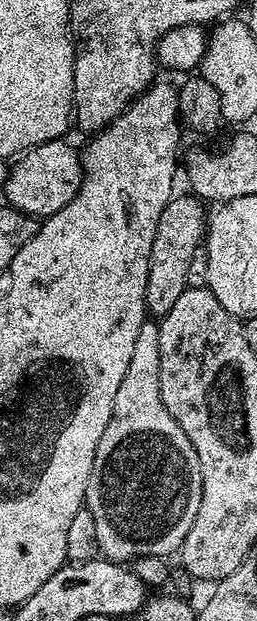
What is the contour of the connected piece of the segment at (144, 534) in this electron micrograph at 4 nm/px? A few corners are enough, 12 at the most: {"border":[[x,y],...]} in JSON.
{"border":[[157,322],[96,445],[84,507],[125,564],[181,548],[202,478],[160,397]]}

